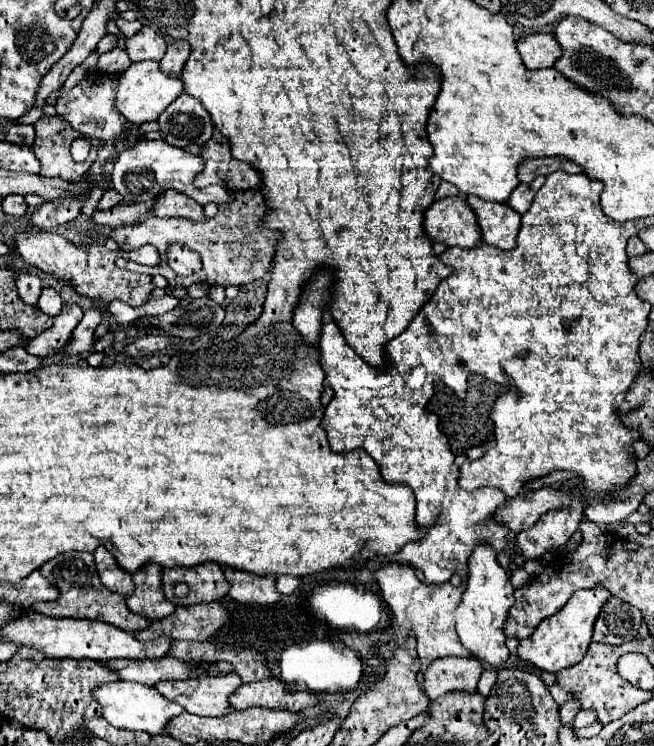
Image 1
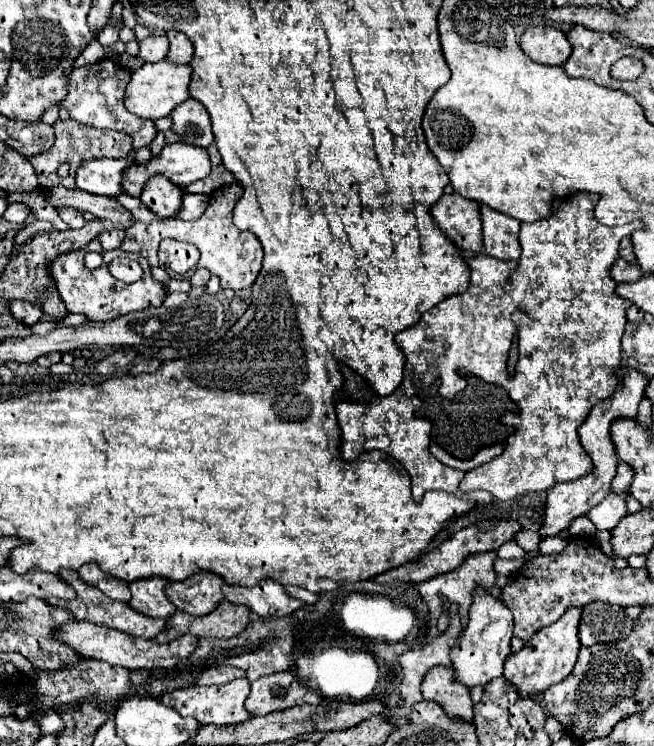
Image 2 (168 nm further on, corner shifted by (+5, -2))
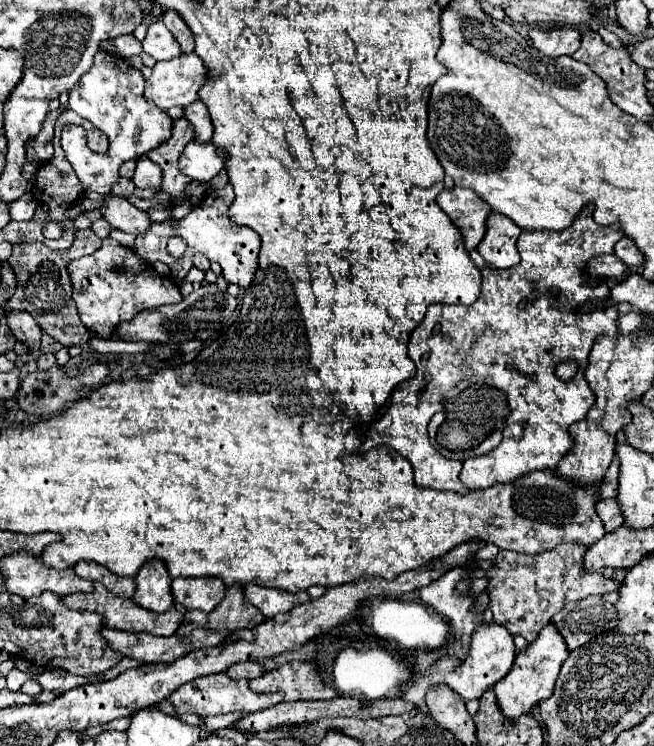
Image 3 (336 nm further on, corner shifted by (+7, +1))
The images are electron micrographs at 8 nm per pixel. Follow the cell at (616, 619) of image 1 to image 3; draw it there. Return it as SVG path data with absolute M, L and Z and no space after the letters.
M592 595L576 603L566 603L560 613L552 617L552 625L564 637L568 651L582 647L596 635L614 629L618 623L616 609L602 597Z

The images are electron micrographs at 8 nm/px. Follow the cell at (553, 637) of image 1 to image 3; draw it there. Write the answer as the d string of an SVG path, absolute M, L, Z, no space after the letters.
M546 625L538 639L534 643L530 643L524 651L520 651L514 659L514 665L510 669L510 673L494 687L494 695L498 699L500 711L510 717L508 721L516 721L520 715L530 713L532 707L542 701L548 699L554 691L554 681L560 673L562 663L568 659L568 649L564 645L564 639L560 637L560 633L556 629L552 629L552 625Z

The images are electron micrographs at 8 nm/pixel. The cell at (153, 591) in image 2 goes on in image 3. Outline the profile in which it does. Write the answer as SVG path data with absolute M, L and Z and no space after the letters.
M158 559L148 561L134 579L136 579L136 591L132 599L140 607L156 611L156 613L170 609L170 605L174 603L170 593L172 577L168 575L164 561L158 561Z

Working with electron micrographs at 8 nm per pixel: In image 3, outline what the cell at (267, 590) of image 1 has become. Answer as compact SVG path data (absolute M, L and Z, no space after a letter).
M246 585L246 601L256 605L264 617L274 617L278 613L288 613L292 607L298 603L308 601L310 595L306 591L300 593L288 593L280 589L270 589L270 587L260 587L260 585Z

